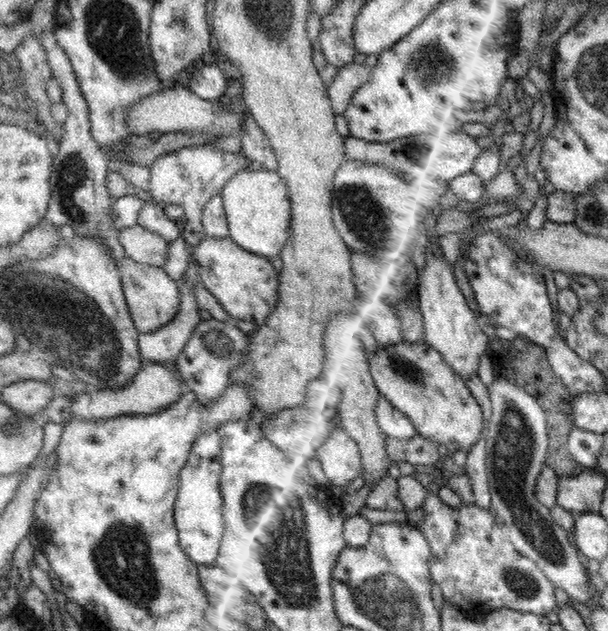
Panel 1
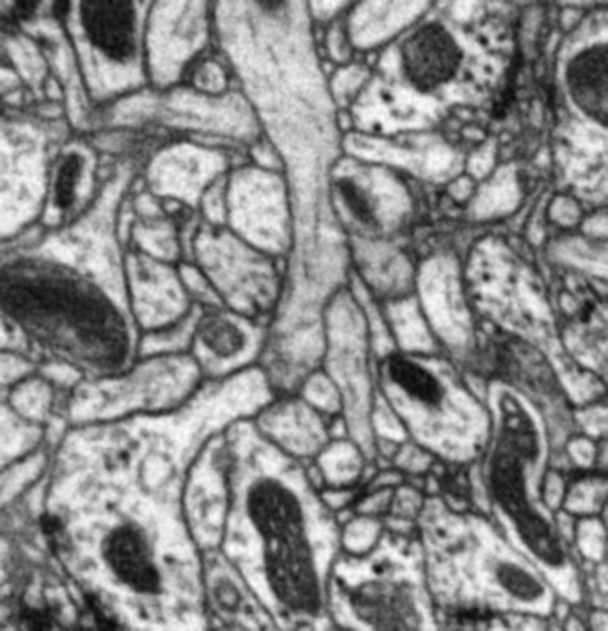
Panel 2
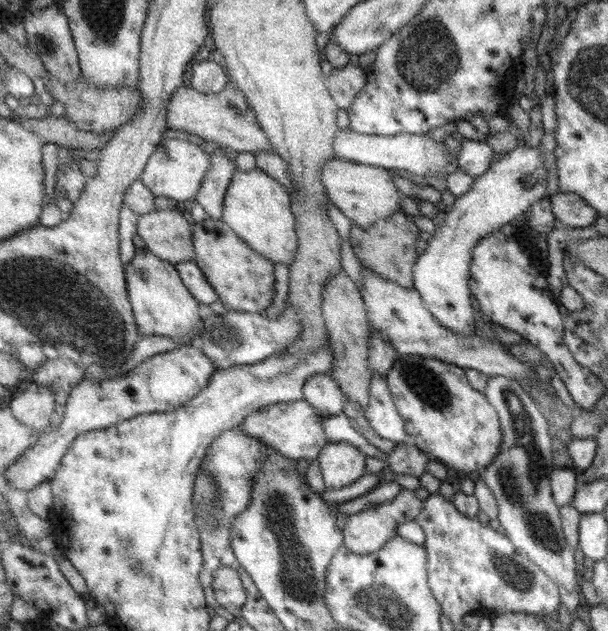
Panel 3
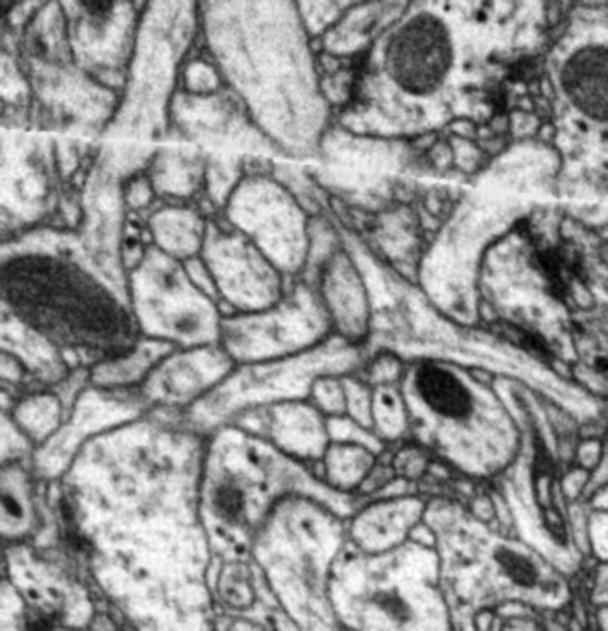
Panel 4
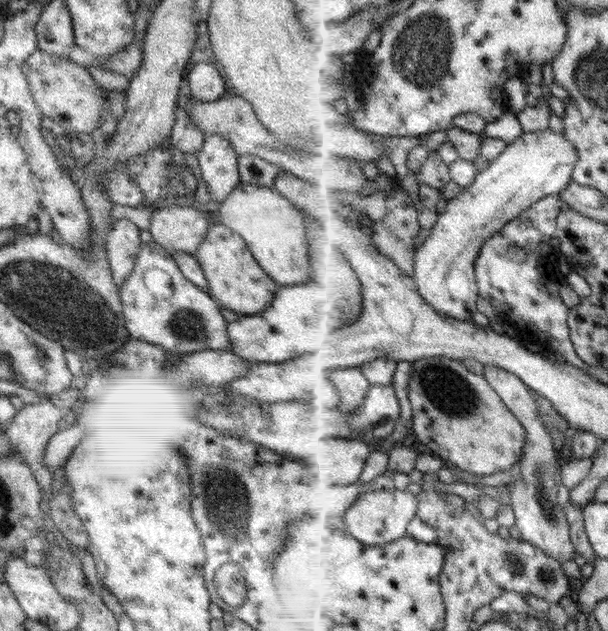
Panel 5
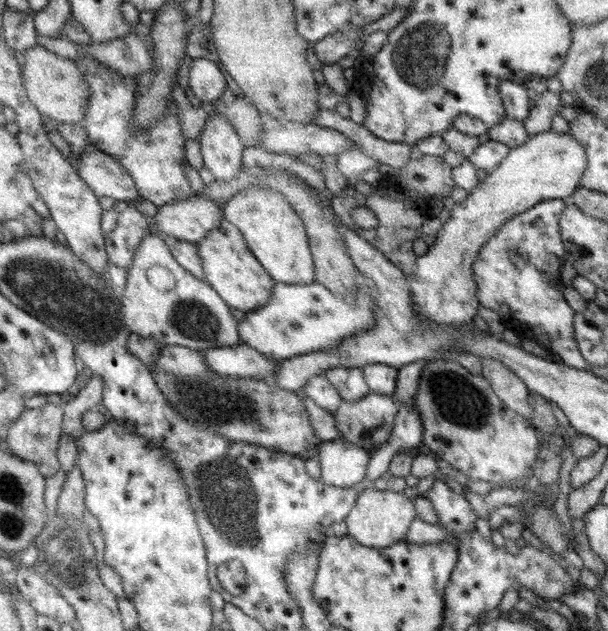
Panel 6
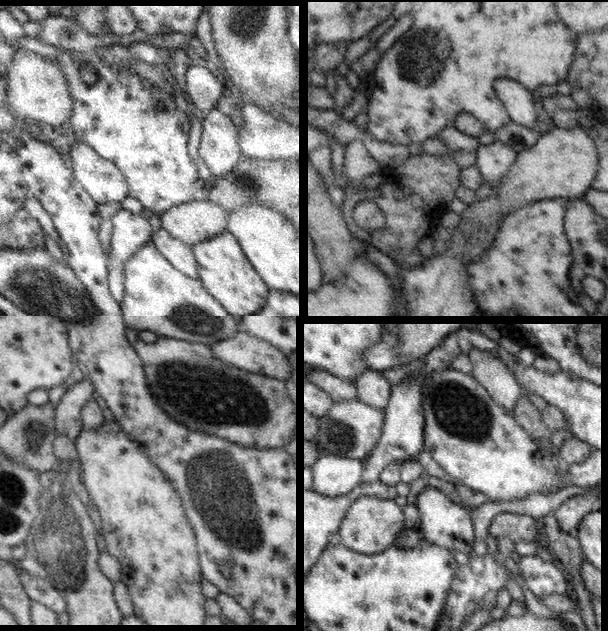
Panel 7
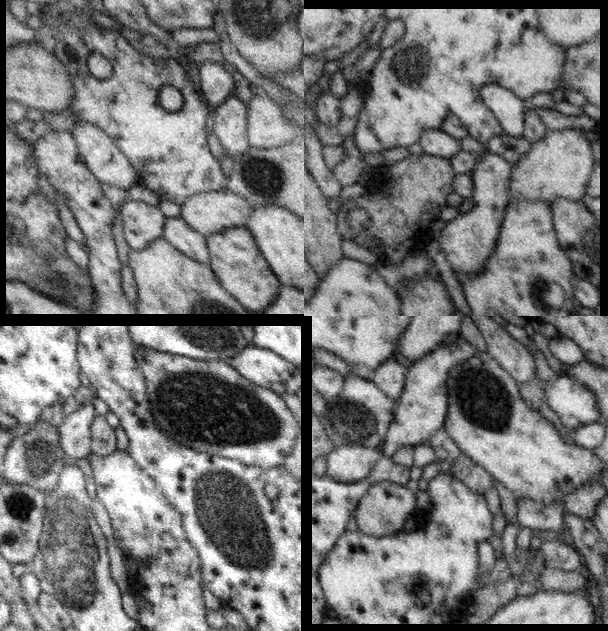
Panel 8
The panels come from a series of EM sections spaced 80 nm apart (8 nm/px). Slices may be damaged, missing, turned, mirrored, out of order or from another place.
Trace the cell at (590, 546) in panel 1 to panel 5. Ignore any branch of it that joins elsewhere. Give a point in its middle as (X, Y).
(601, 525)

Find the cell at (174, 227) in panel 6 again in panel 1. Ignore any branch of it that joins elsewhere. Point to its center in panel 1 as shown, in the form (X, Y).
(138, 245)

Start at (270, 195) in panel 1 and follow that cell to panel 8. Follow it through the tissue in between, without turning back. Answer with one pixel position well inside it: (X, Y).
(285, 241)

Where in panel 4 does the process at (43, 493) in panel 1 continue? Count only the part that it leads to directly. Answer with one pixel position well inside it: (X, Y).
(133, 491)

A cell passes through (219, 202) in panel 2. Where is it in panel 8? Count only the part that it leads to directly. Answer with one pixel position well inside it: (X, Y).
(229, 126)

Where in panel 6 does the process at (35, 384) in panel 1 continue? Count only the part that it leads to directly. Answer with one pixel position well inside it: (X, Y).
(33, 437)

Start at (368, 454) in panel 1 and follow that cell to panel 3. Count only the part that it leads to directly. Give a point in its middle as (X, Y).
(348, 332)

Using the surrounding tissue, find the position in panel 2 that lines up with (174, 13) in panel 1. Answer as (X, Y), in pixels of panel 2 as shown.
(177, 7)

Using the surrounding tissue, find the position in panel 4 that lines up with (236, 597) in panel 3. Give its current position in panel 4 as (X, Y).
(241, 597)

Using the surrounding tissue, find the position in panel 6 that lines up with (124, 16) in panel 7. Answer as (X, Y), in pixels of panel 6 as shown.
(129, 10)

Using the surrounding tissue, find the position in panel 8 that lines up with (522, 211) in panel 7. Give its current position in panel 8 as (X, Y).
(511, 218)

